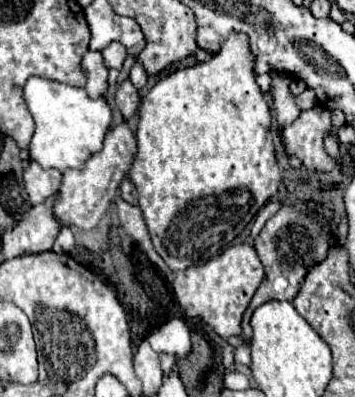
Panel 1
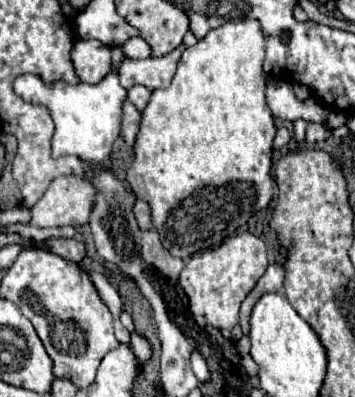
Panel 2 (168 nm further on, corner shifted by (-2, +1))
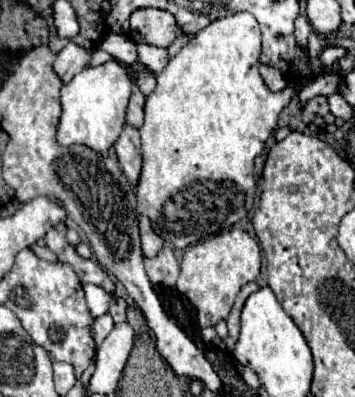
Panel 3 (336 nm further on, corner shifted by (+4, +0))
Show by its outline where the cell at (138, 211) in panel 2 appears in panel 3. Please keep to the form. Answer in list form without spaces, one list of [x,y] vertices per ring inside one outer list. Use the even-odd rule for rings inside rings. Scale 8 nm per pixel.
[[[147,217],[139,219],[139,229],[141,229],[141,247],[143,247],[143,255],[145,257],[155,257],[159,253],[159,249],[163,247],[161,237],[157,237],[157,233],[151,229],[151,223]]]

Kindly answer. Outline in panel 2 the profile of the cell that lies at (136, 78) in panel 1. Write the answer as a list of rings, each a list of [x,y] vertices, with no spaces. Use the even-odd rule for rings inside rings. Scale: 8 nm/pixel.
[[[135,86],[135,88],[129,88],[129,90],[127,90],[127,98],[137,106],[139,112],[147,106],[149,96],[151,96],[151,90],[147,90],[147,88],[143,88],[143,86]]]

